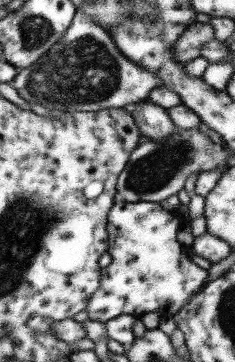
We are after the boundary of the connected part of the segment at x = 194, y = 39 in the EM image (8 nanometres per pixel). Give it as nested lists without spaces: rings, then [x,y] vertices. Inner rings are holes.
[[[194,22],[184,31],[173,45],[174,59],[180,63],[201,57],[201,47],[214,38],[214,28],[210,23]]]

